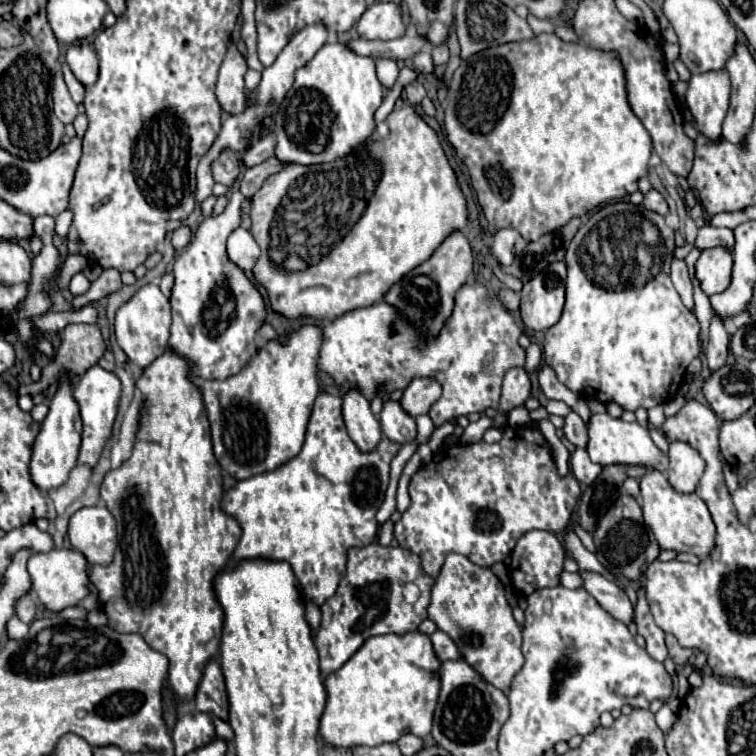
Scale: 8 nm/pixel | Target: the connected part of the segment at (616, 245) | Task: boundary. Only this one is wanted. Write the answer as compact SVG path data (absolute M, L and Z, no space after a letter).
M625 201L601 207L577 231L577 235L574 236L571 245L568 245L565 253L565 263L567 263L567 281L565 281L567 299L565 299L565 309L563 309L561 319L545 333L545 341L543 341L545 365L549 365L555 371L557 379L567 389L571 389L575 393L581 393L585 399L597 399L601 403L611 403L613 401L619 407L623 407L625 411L635 411L639 407L651 409L651 407L661 405L661 403L669 401L669 399L673 399L677 395L679 387L683 385L683 377L685 377L687 365L695 357L699 357L699 353L701 353L701 341L699 341L699 321L697 321L697 317L681 303L679 293L675 291L675 287L673 287L673 283L669 279L669 263L673 259L673 249L675 249L673 235L675 235L673 229L669 229L665 225L665 219L659 213L647 211L641 205L633 205L633 203L625 203Z

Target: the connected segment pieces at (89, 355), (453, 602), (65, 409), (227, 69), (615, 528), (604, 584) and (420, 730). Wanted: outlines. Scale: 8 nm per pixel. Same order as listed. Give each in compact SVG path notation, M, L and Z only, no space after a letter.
M71 323L65 327L65 335L57 349L55 359L47 367L43 367L41 381L33 385L21 385L19 395L25 393L37 395L41 389L55 383L65 371L83 375L89 367L97 365L103 353L105 353L105 341L97 325Z
M451 553L435 581L429 619L455 641L463 653L463 659L477 673L481 673L485 681L503 693L509 691L513 677L525 663L521 653L521 629L515 623L511 607L505 599L505 591L491 569L479 567L467 557Z
M63 377L61 383L59 383L59 391L51 399L49 415L41 423L41 431L39 431L39 435L37 435L37 439L33 443L33 455L31 455L31 463L29 463L31 481L43 493L49 493L51 489L59 489L61 485L65 485L67 477L69 477L69 471L77 463L79 445L81 445L79 405L75 403L75 399L71 395L71 383L67 381L67 377Z
M231 43L227 57L219 69L219 79L215 87L215 97L221 109L229 115L237 115L247 107L247 95L243 85L243 75L247 71L247 63L237 47Z
M621 495L613 509L607 513L597 531L593 533L597 545L597 559L615 575L623 575L625 579L639 581L645 573L647 565L651 565L659 555L659 545L653 537L653 531L643 523L641 505L631 495Z
M581 571L581 577L585 581L585 589L597 599L597 603L617 621L629 625L633 621L633 607L631 601L627 599L627 595L613 583L607 581L603 575L599 573L587 573Z
M389 633L367 639L341 669L325 679L327 705L321 717L321 739L335 747L355 747L397 741L407 731L417 737L429 735L439 697L439 667L441 661L435 659L425 633Z

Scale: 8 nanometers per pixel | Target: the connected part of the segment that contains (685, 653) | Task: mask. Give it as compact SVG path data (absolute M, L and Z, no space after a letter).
M667 633L667 635L665 635L665 645L667 645L669 657L675 661L675 665L685 665L685 663L689 661L691 653L693 653L691 649L683 649L683 647L679 647L677 639L675 639L671 633Z

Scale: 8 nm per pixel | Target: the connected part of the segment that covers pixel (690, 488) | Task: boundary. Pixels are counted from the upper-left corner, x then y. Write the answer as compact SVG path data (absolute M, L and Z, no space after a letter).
M673 441L669 445L669 473L667 479L677 493L693 493L703 475L701 455L687 443Z

